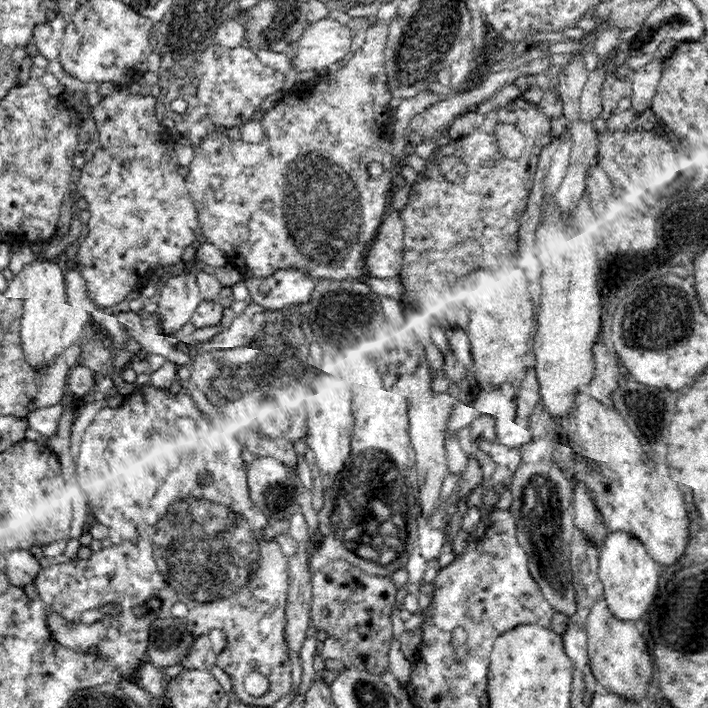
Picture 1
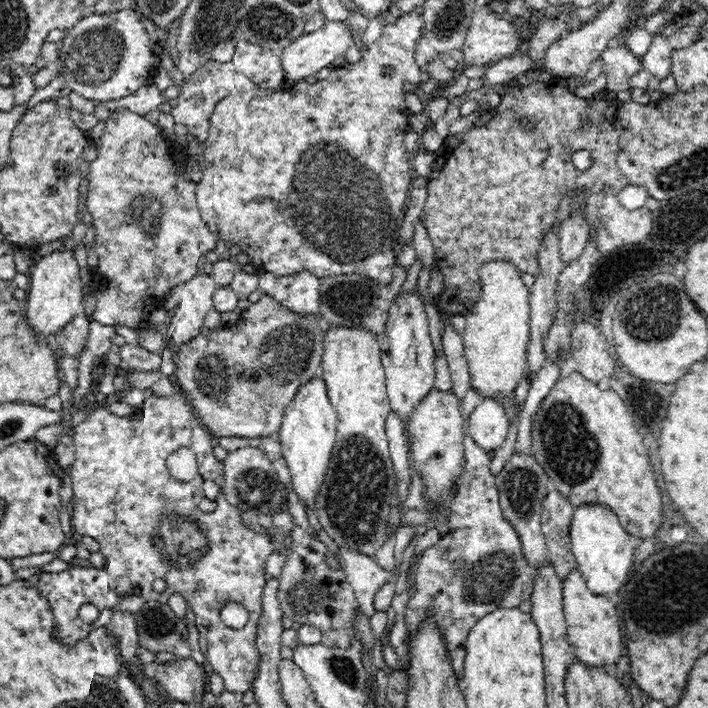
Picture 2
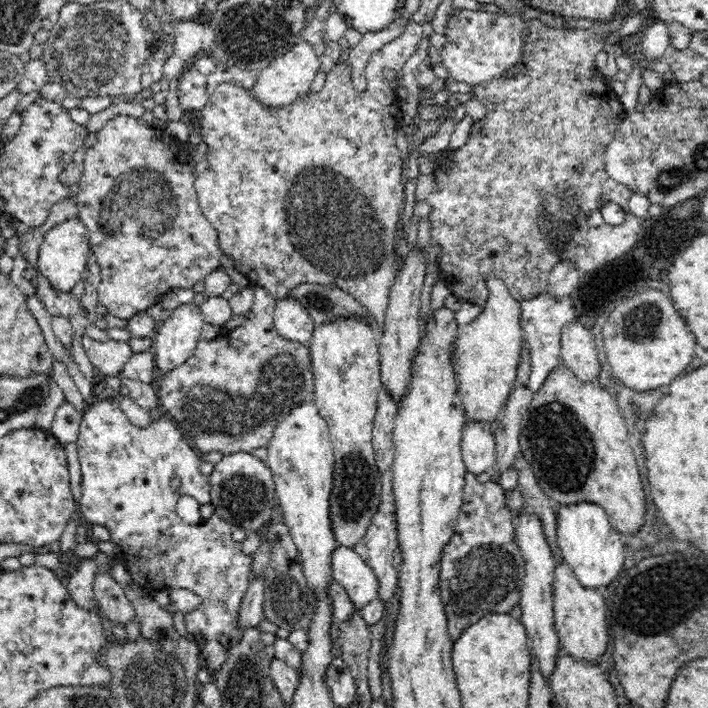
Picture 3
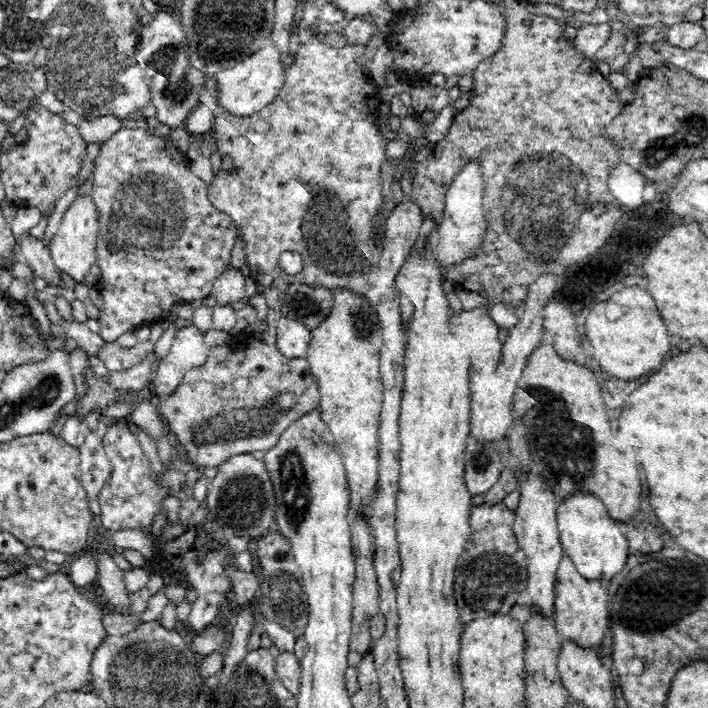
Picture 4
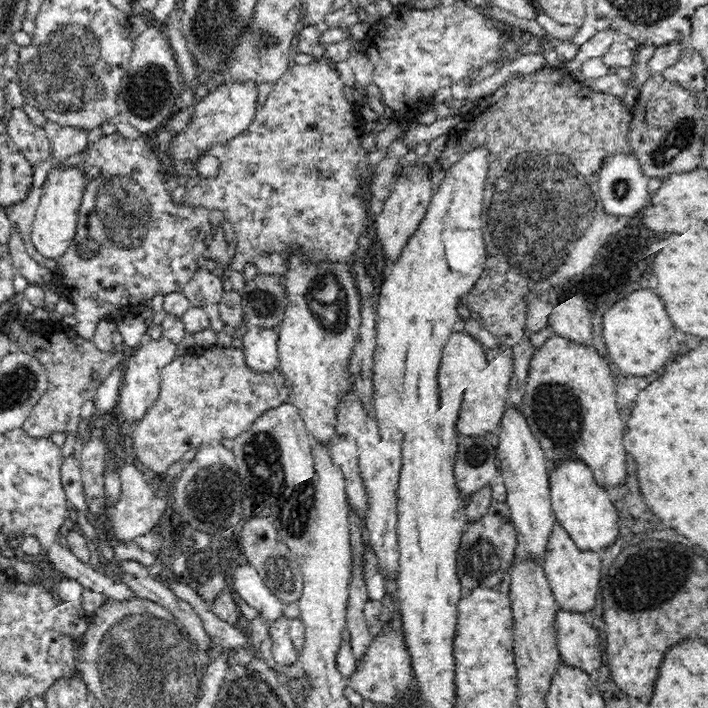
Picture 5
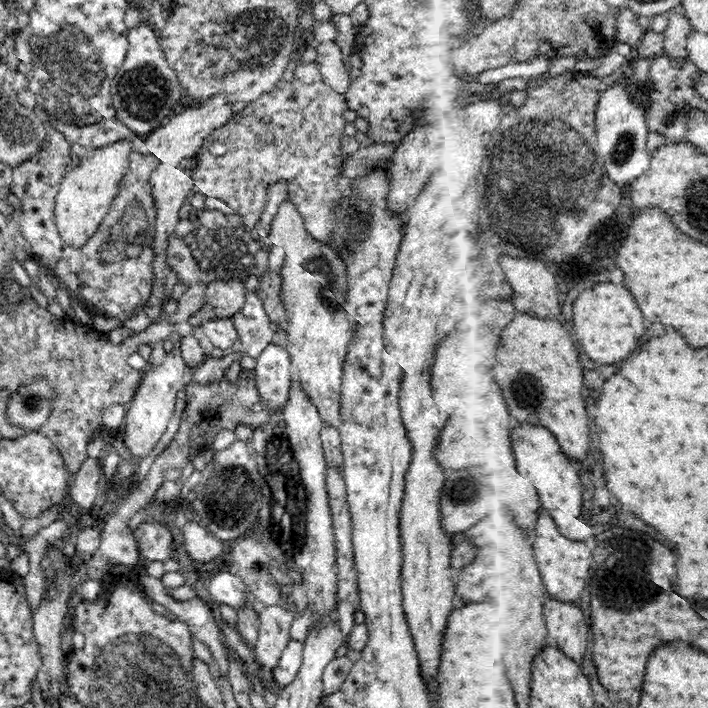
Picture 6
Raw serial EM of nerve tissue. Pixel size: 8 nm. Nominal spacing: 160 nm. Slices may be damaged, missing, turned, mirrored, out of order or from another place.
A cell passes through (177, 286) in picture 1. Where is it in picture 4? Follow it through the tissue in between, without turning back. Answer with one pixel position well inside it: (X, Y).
(188, 349)

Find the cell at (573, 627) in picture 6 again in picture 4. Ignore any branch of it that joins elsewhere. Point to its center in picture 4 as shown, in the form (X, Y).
(581, 669)

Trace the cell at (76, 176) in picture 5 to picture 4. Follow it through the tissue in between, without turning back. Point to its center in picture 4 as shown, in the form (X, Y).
(74, 246)

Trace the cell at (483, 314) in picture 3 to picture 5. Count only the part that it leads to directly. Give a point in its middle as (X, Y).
(464, 375)

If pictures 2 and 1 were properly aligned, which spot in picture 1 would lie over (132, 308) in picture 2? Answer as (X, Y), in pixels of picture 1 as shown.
(116, 298)

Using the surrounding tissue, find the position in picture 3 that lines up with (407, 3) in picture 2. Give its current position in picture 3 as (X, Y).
(405, 14)

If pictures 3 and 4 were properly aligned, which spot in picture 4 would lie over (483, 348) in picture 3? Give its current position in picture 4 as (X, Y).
(472, 340)

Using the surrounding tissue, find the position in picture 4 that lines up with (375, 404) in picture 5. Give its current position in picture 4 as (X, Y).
(398, 405)

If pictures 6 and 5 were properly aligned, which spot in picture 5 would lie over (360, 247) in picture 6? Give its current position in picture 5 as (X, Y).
(357, 253)

